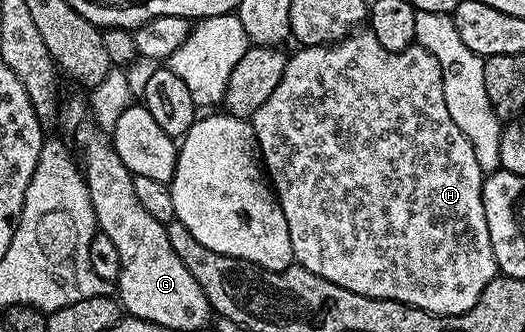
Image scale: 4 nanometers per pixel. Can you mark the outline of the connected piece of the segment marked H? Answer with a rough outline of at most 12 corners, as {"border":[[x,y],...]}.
{"border":[[366,28],[252,119],[294,262],[439,316],[499,273],[436,56]]}

